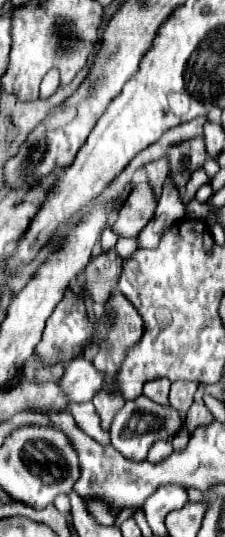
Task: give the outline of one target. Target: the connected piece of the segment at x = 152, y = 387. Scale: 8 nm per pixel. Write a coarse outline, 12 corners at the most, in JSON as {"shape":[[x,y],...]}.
{"shape":[[156,378],[144,384],[144,394],[168,404],[170,380]]}

